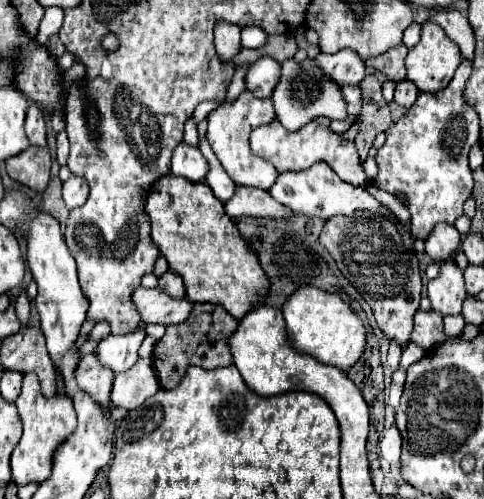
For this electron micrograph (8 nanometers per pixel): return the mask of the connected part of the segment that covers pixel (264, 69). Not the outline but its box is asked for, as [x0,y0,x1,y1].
[246,56,282,98]

